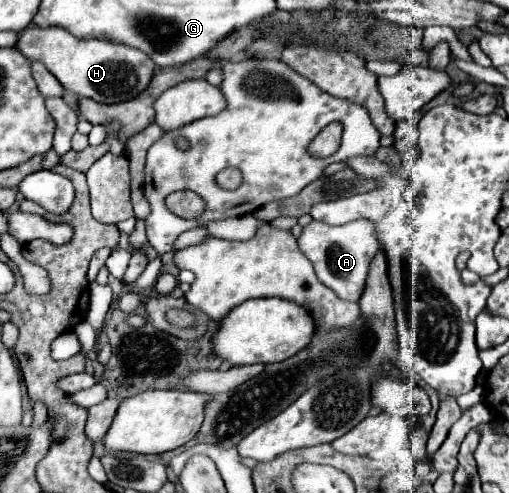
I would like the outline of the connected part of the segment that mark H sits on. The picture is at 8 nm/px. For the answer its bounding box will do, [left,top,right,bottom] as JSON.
[16,25,156,103]

